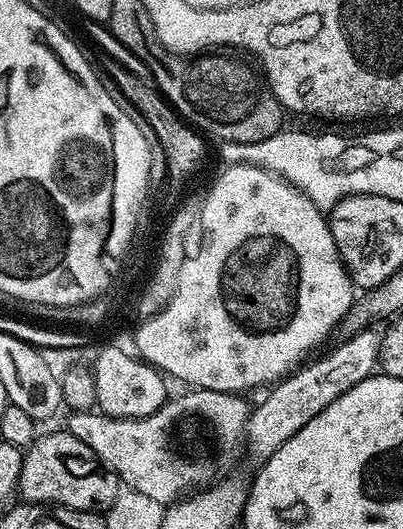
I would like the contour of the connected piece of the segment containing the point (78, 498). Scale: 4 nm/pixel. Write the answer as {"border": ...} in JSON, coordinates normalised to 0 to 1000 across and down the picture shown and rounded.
{"border":[[[149,809],[149,813],[134,815],[132,820],[107,820],[102,819],[60,851],[60,875],[50,894],[50,922],[45,928],[47,940],[65,949],[97,953],[129,949],[127,953],[161,957],[164,960],[266,968],[303,924],[298,902],[256,887],[236,854],[213,839],[203,839],[203,832],[194,832],[194,824],[184,824],[164,809]]]}

